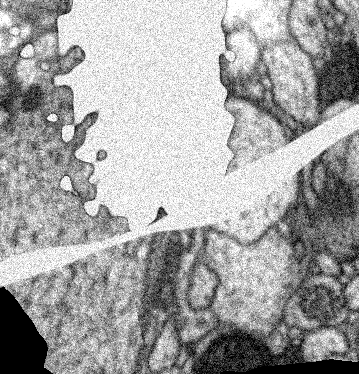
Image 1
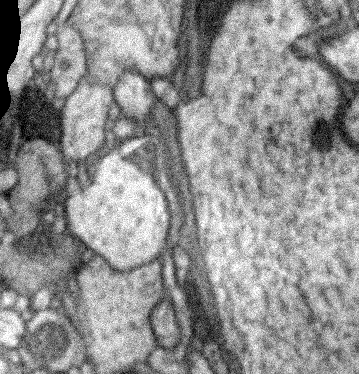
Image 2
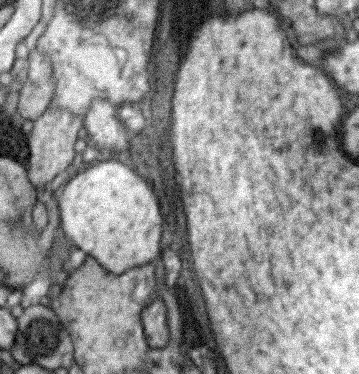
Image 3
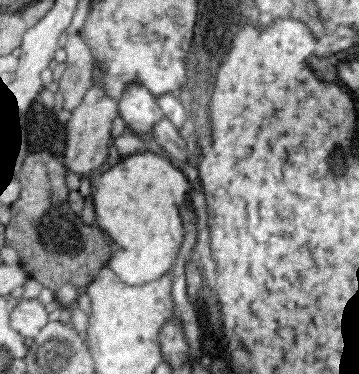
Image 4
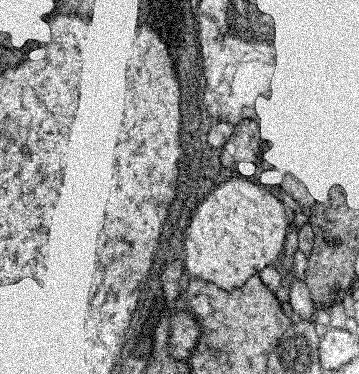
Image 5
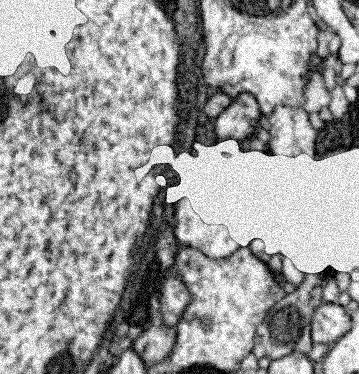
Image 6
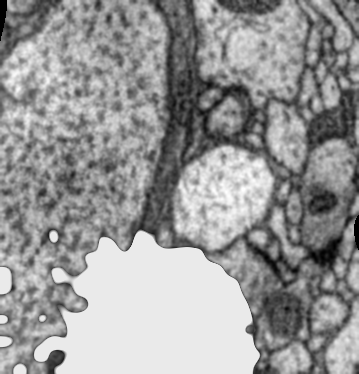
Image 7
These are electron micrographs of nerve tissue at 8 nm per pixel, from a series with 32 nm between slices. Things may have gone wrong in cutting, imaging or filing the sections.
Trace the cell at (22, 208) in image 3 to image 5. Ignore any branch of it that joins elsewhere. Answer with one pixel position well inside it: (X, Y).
(338, 224)

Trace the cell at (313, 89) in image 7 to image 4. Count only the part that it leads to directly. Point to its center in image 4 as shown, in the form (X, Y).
(75, 80)

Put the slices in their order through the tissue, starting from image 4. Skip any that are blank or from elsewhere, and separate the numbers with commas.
4, 2, 1, 3, 5, 6, 7

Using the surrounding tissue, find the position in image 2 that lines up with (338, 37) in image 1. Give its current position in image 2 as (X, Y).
(38, 80)

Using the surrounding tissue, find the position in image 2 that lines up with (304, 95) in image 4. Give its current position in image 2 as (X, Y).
(285, 73)

